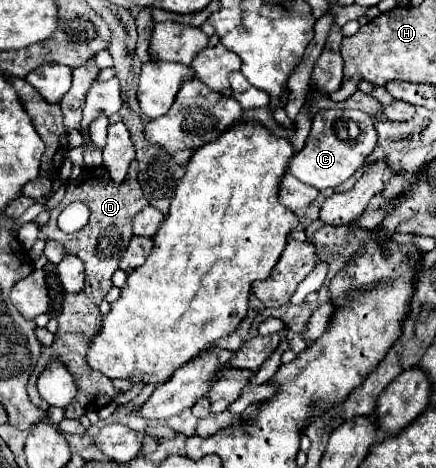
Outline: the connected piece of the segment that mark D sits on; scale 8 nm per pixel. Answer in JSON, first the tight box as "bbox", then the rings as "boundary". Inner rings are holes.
{"bbox":[32,161,148,419],"boundary":[[[134,161],[132,165],[134,169],[128,171],[128,177],[124,183],[114,183],[110,179],[110,173],[104,167],[84,167],[82,173],[72,179],[66,187],[66,195],[60,201],[58,207],[54,207],[50,211],[50,221],[48,225],[40,227],[40,231],[48,237],[54,239],[58,243],[64,245],[66,253],[76,255],[78,259],[82,259],[84,267],[86,267],[86,287],[82,293],[78,295],[66,295],[64,303],[62,303],[62,313],[56,317],[58,319],[58,331],[56,331],[56,339],[54,345],[42,349],[42,359],[36,367],[36,371],[32,375],[40,375],[48,363],[52,361],[60,361],[62,365],[68,367],[68,371],[74,377],[76,383],[76,397],[74,401],[66,407],[66,417],[70,419],[80,419],[82,415],[88,413],[88,409],[98,411],[102,405],[114,401],[120,393],[112,387],[112,381],[108,377],[104,377],[102,373],[94,371],[88,367],[86,363],[86,351],[88,351],[88,341],[94,341],[94,335],[100,329],[100,321],[102,321],[102,313],[100,313],[100,303],[104,299],[104,295],[108,293],[108,289],[112,287],[112,273],[118,269],[120,257],[126,251],[130,239],[132,239],[132,219],[138,211],[142,211],[148,201],[138,185],[138,163]],[[72,201],[80,201],[86,203],[90,209],[90,221],[84,229],[76,231],[76,233],[64,233],[60,231],[60,227],[56,225],[58,215],[62,213],[62,209],[66,205],[70,205]],[[74,325],[80,327],[74,333]]]}

